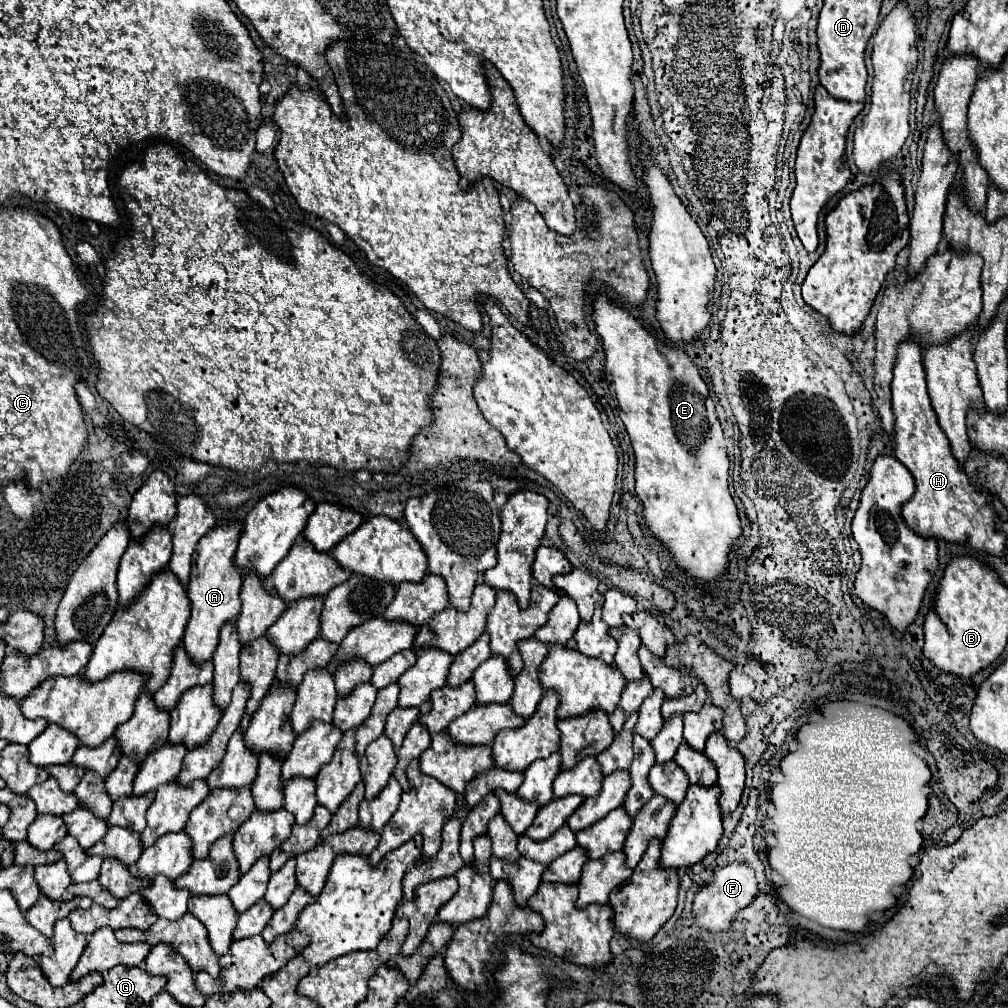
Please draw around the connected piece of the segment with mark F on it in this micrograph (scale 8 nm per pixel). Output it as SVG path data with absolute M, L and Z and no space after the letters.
M734 861L726 867L716 867L714 869L714 877L710 883L706 883L694 899L694 917L698 921L698 925L706 931L728 931L730 921L736 917L738 911L742 911L748 903L752 903L756 899L756 893L760 893L758 889L758 881L756 881L756 871L742 861Z

